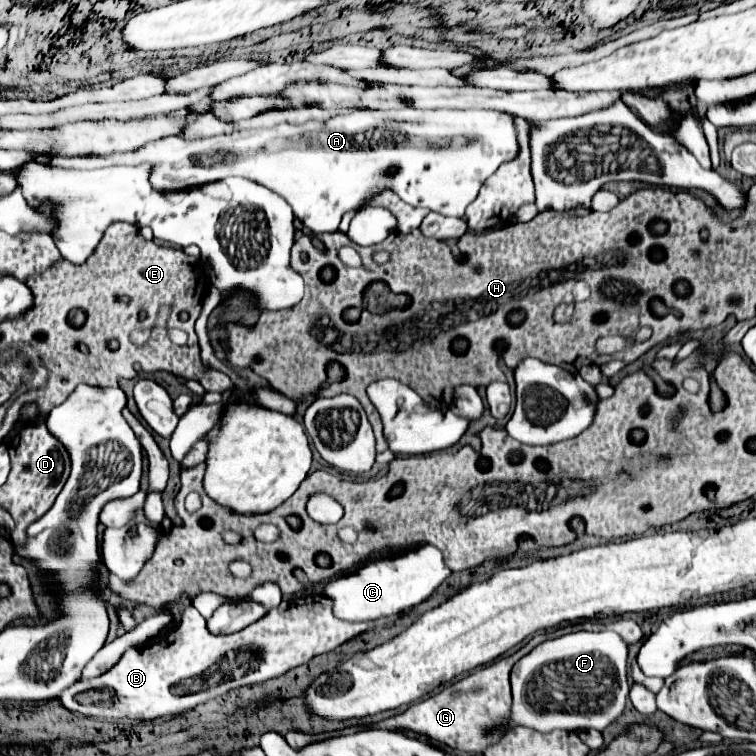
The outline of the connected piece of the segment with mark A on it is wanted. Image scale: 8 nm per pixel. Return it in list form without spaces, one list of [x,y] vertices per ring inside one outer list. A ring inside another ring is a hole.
[[[399,109],[399,111],[353,111],[341,117],[329,117],[325,121],[309,121],[303,125],[277,125],[271,129],[243,129],[229,135],[215,135],[207,139],[187,141],[183,137],[167,137],[157,143],[149,143],[133,153],[115,153],[107,157],[89,155],[75,159],[53,159],[51,163],[67,169],[97,169],[107,165],[139,165],[143,161],[155,163],[151,183],[157,191],[179,191],[185,187],[197,187],[213,183],[231,175],[247,177],[261,183],[287,199],[295,217],[313,233],[333,233],[339,227],[343,213],[359,211],[381,195],[385,187],[395,191],[405,203],[413,207],[425,207],[441,215],[463,217],[467,205],[475,201],[481,185],[491,177],[497,167],[511,161],[517,155],[517,135],[513,115],[499,111],[453,111],[453,109]],[[397,165],[397,177],[387,177],[385,171]]]

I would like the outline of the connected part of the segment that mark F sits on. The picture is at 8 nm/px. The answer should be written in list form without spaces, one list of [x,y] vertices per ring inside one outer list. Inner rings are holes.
[[[577,631],[551,641],[537,645],[529,655],[519,659],[511,671],[511,689],[513,689],[513,707],[505,727],[505,733],[513,727],[529,727],[541,733],[553,729],[565,731],[585,731],[597,729],[603,731],[611,725],[625,709],[629,685],[627,685],[627,645],[613,631]]]

